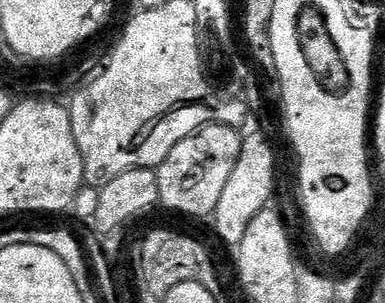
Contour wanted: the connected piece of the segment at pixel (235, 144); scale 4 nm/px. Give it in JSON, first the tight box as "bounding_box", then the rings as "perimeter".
{"bounding_box":[156,126,244,219],"perimeter":[[[203,126],[186,140],[174,144],[170,156],[156,170],[160,206],[176,214],[207,219],[218,208],[218,199],[226,189],[226,180],[234,172],[234,164],[244,143],[241,131],[234,126]]]}

